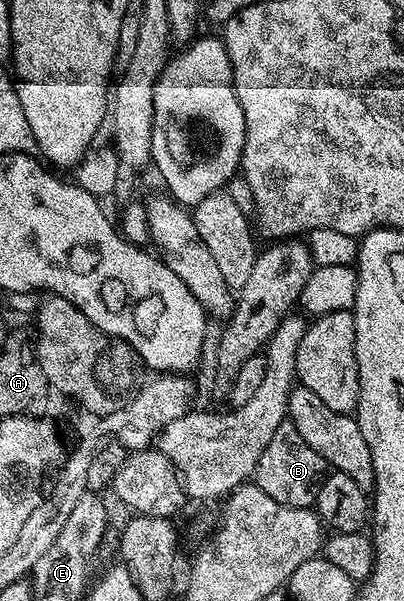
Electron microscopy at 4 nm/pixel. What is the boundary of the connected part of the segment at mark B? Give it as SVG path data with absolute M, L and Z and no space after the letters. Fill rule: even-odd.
M286 419L278 427L278 431L274 431L266 451L262 451L256 465L254 483L262 491L266 491L266 495L270 495L274 503L282 503L286 507L310 509L315 506L318 491L329 472L328 461L322 459L322 455L318 455L318 451L314 451L314 447L310 447L310 443L302 439L298 427L294 427L294 423Z

